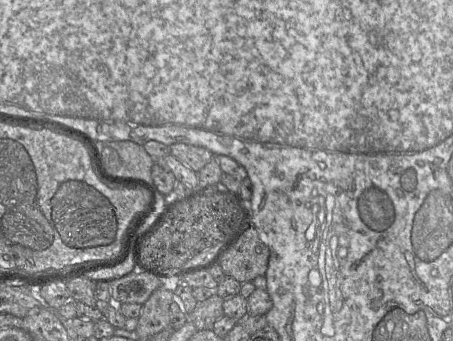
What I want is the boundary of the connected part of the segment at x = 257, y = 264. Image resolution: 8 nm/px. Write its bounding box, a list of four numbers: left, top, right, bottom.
[220,225,270,283]

